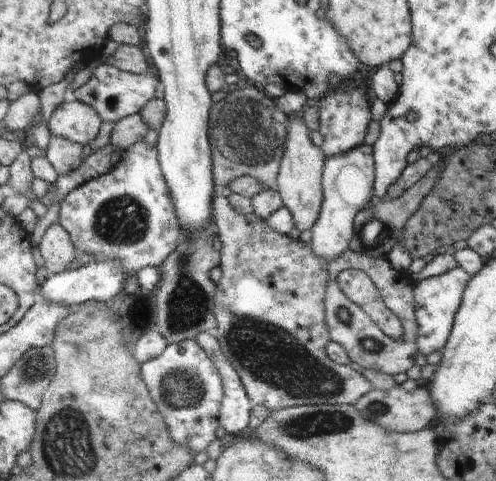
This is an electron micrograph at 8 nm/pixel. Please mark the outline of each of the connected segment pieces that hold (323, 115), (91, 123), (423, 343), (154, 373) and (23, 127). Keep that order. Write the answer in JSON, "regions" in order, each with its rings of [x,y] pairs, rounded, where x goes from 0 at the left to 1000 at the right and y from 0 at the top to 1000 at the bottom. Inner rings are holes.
{"regions":[[[[704,168],[692,170],[685,179],[669,181],[637,210],[643,218],[643,272],[651,283],[649,312],[657,326],[690,320],[708,308],[718,308],[732,297],[734,283],[738,283],[742,258],[750,247],[746,235],[750,206],[744,212],[742,191],[726,181],[716,181],[712,175],[712,168]]],[[[133,206],[109,229],[97,262],[105,281],[133,285],[169,304],[198,291],[198,283],[206,283],[206,266],[214,266],[214,247],[206,247],[200,233],[169,210]]],[[[919,553],[895,570],[851,580],[837,595],[837,655],[843,672],[841,736],[863,740],[897,721],[919,647],[925,642],[940,593],[950,578],[940,561]]],[[[391,705],[339,713],[323,740],[286,755],[282,763],[284,784],[300,821],[317,838],[343,911],[379,927],[391,944],[411,940],[446,886],[442,844],[452,823],[444,780],[411,726]]],[[[56,191],[48,200],[20,210],[2,262],[22,272],[34,270],[40,279],[50,281],[69,241],[81,237],[81,231],[83,216],[77,191]]]]}

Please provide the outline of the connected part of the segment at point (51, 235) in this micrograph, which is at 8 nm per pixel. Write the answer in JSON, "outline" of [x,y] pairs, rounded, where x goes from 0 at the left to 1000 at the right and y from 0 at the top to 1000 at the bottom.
{"outline":[[[119,462],[105,464],[97,472],[81,499],[77,518],[101,572],[133,561],[133,553],[149,541],[155,528],[145,495]]]}

